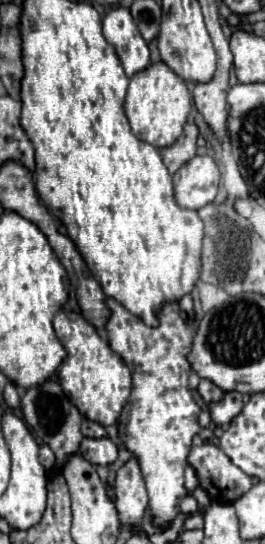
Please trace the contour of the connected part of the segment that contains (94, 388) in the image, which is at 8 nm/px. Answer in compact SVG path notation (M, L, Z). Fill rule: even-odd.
M62 310L54 318L54 330L58 340L66 350L66 360L60 366L58 378L68 400L80 410L80 414L92 422L102 424L104 428L118 422L124 404L130 398L132 372L128 366L112 352L108 340L98 334L98 330L86 322L78 312Z

